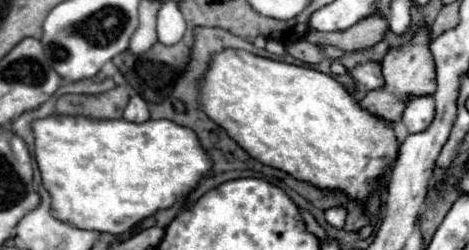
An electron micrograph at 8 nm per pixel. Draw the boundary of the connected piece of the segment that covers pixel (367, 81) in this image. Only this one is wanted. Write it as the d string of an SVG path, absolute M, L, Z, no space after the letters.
M378 63L358 65L356 69L350 71L350 75L356 79L358 91L360 91L360 93L368 93L368 91L372 91L372 89L384 85L384 79L382 79L382 67L380 67Z

